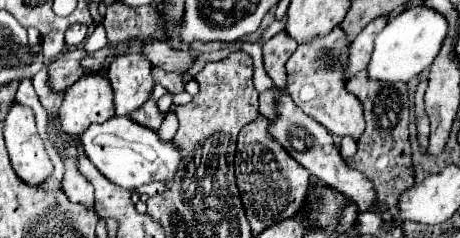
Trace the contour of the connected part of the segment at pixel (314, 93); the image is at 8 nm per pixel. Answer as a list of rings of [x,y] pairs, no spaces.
[[[341,27],[333,29],[325,37],[317,37],[317,41],[309,41],[309,45],[297,45],[297,51],[287,61],[287,87],[285,91],[293,97],[295,105],[303,109],[309,117],[317,119],[329,133],[339,137],[351,135],[359,139],[365,129],[363,105],[345,89],[345,61],[349,59],[349,41],[345,41],[345,33]]]

